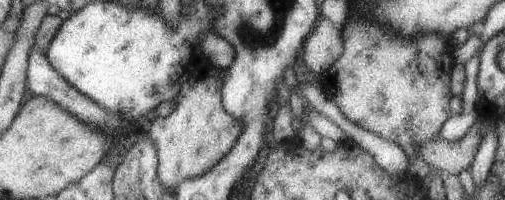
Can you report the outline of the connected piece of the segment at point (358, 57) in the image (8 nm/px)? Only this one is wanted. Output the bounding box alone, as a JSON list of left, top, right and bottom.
[319,20,451,161]

